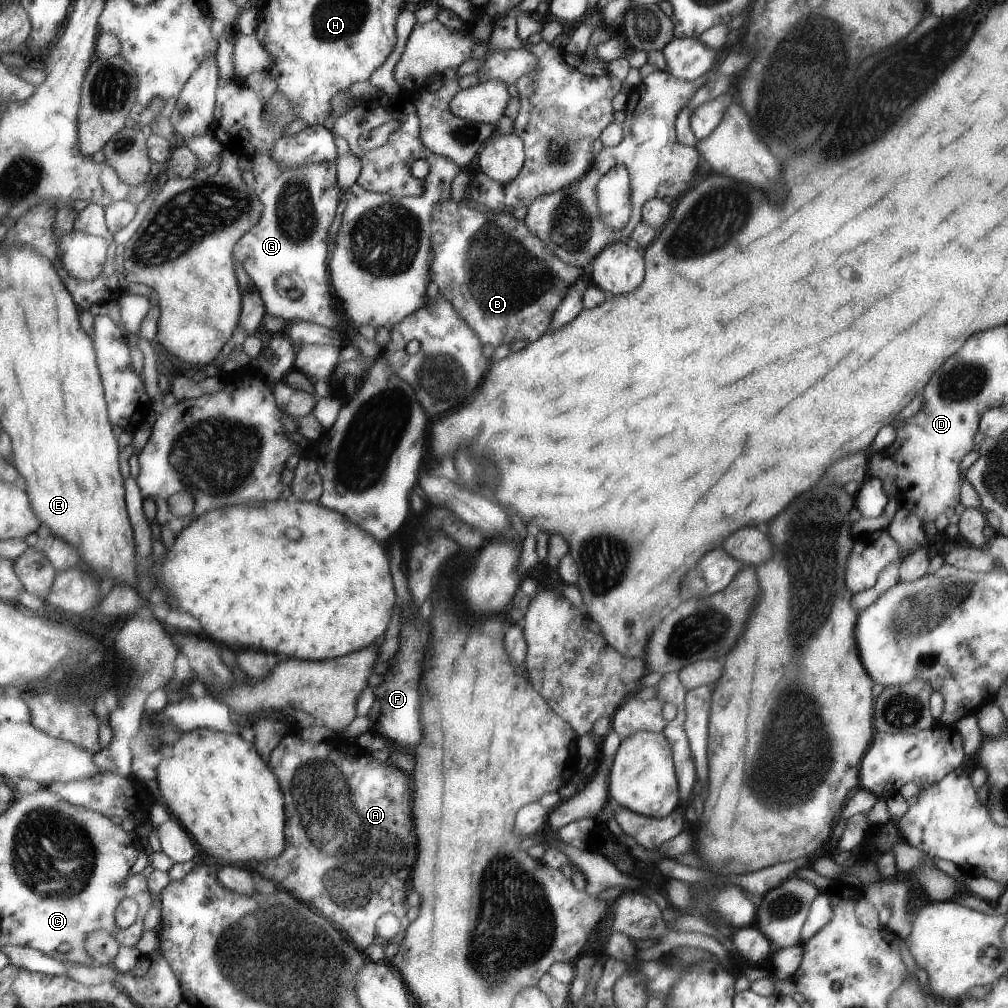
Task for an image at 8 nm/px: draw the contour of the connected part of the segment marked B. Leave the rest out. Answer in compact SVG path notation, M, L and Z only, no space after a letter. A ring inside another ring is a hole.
M451 198L443 200L443 202L437 202L432 208L431 217L431 230L432 230L432 247L433 247L433 262L432 262L432 281L437 286L438 295L441 298L445 298L449 304L456 310L456 313L460 315L462 319L469 325L469 330L473 330L473 334L477 335L477 338L481 339L481 344L491 344L496 347L500 344L511 344L515 340L523 340L524 342L533 342L545 334L549 326L549 318L557 308L557 305L563 300L565 293L568 293L569 287L573 286L573 283L580 281L580 278L585 274L585 270L582 267L574 267L568 263L561 262L560 258L557 258L553 254L552 250L545 246L541 242L537 235L533 234L527 226L525 226L524 220L520 221L513 217L510 210L475 210L475 208L469 208L461 202L455 202Z

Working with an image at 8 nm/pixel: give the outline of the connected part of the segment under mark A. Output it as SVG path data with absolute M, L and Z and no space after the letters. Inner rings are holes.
M298 733L287 734L281 741L281 744L275 748L271 753L268 765L280 780L281 788L285 792L285 800L287 800L287 814L289 814L289 822L287 822L287 834L289 834L288 846L285 849L285 854L280 854L279 864L275 864L275 860L271 862L251 862L251 868L263 874L269 880L277 880L277 886L290 893L295 897L312 906L313 909L320 912L325 917L329 918L335 926L341 925L343 932L353 939L353 942L361 949L369 948L371 944L380 944L386 947L388 944L399 945L404 941L407 934L409 922L407 912L409 908L405 907L403 900L410 892L411 880L414 866L417 862L419 850L417 850L417 832L415 832L416 822L413 818L413 796L415 794L415 782L412 775L405 773L401 767L395 764L387 764L385 761L379 761L371 756L369 751L362 751L355 741L347 737L335 737L334 739L324 741L308 741ZM387 913L395 913L399 918L401 926L399 932L391 938L391 940L384 939L379 933L377 922Z

